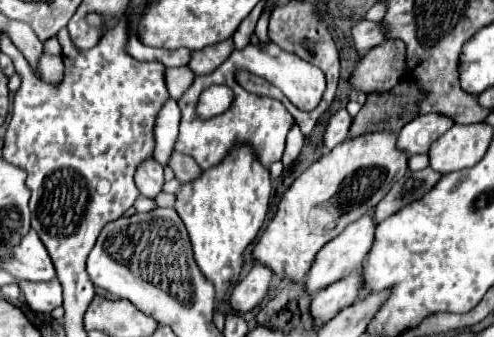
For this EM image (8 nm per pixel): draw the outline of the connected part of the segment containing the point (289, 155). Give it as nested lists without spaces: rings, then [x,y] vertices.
[[[294,124],[292,130],[288,132],[288,138],[286,138],[286,150],[284,150],[284,156],[282,156],[284,166],[290,166],[298,158],[300,150],[302,150],[302,144],[304,144],[304,136],[298,130],[298,126]]]

